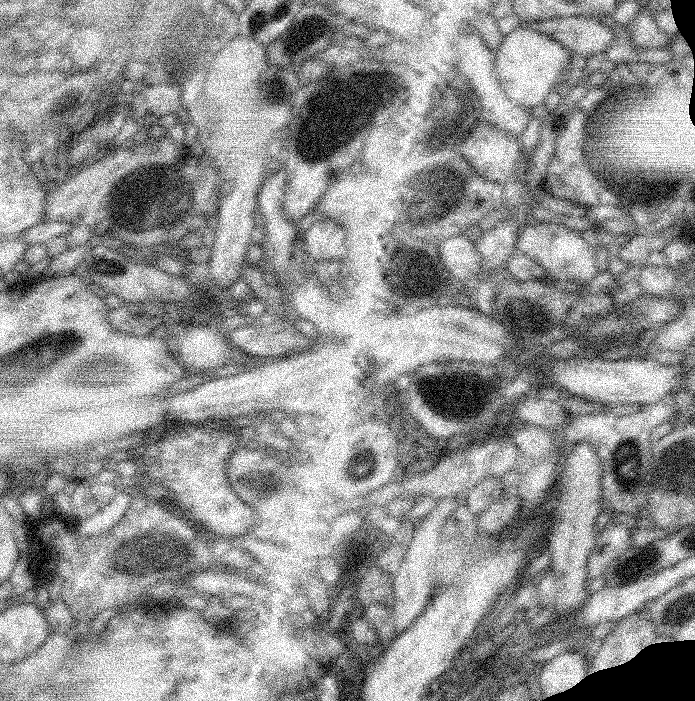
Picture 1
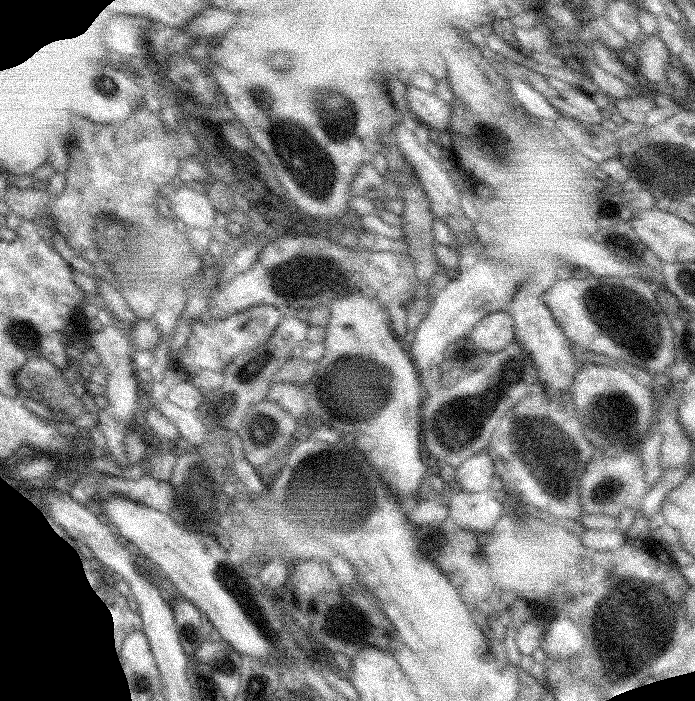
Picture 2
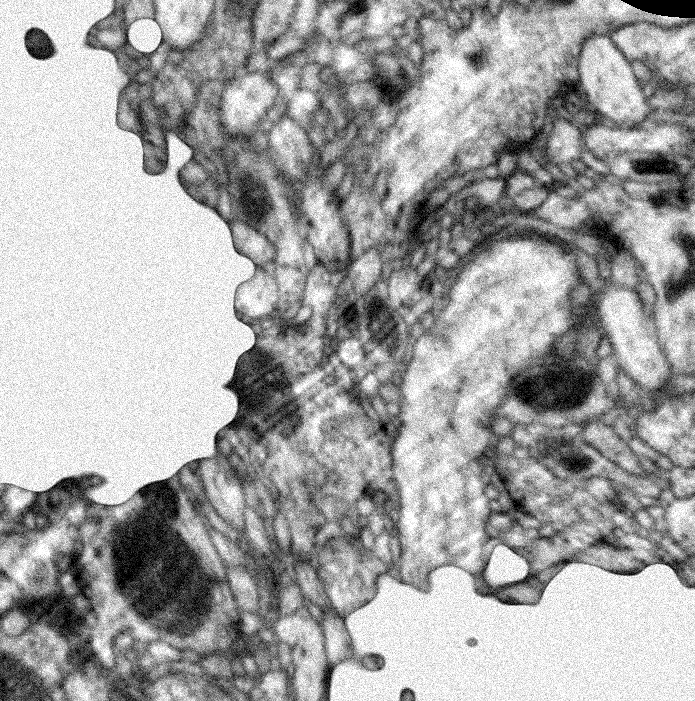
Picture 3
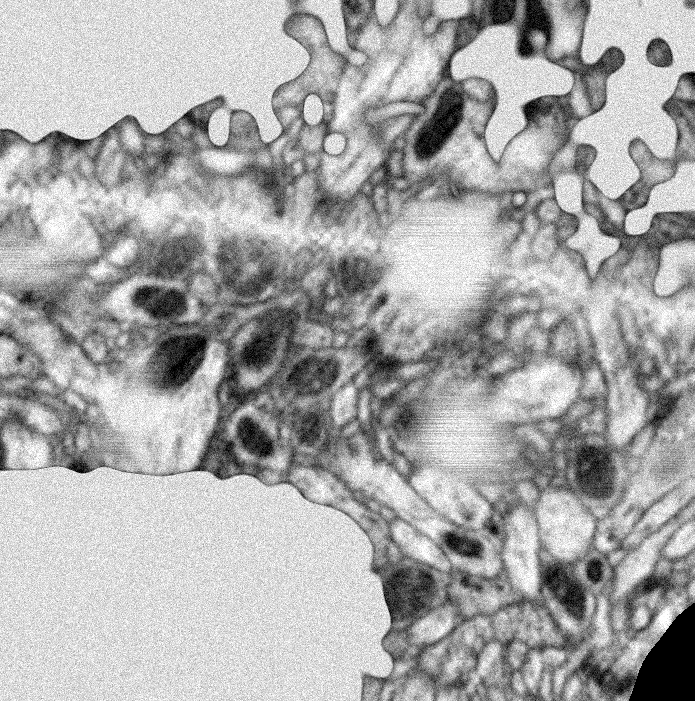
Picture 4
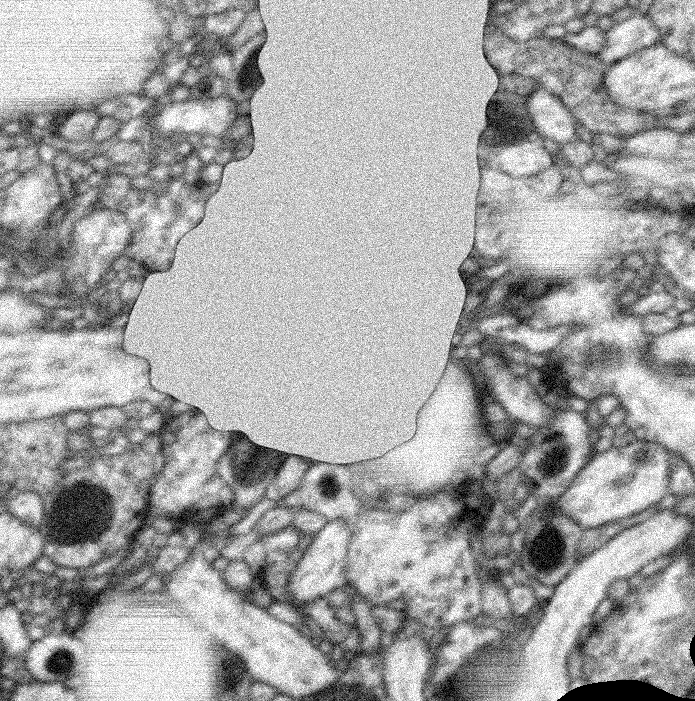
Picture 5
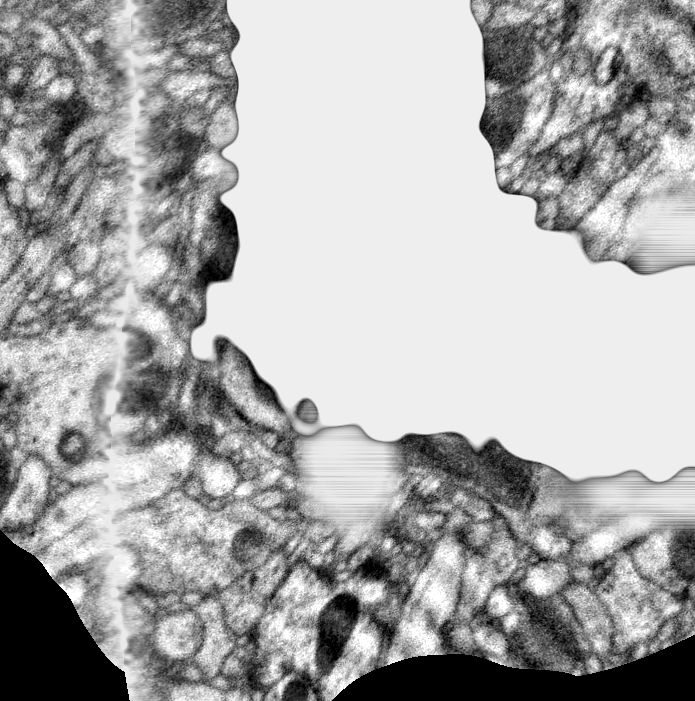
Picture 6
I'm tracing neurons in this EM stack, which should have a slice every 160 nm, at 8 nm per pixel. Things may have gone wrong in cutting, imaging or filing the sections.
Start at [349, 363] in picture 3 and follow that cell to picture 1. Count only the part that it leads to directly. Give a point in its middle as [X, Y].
[325, 241]

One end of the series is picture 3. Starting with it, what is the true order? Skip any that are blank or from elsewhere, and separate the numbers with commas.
3, 5, 4, 6, 2, 1

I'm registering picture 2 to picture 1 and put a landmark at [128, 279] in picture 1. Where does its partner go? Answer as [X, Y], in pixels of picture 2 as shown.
[403, 161]

